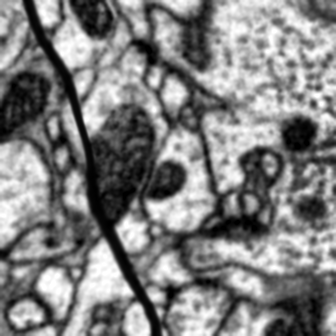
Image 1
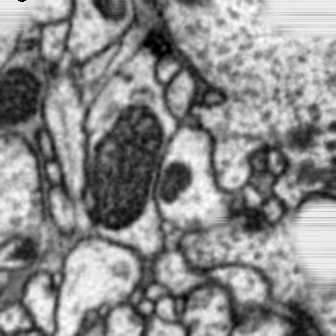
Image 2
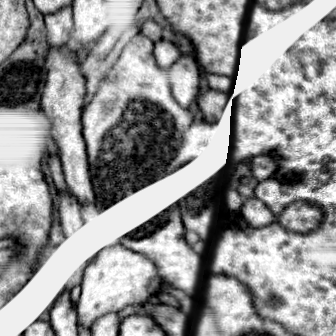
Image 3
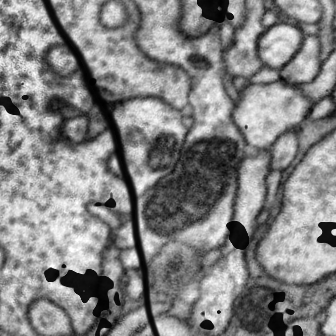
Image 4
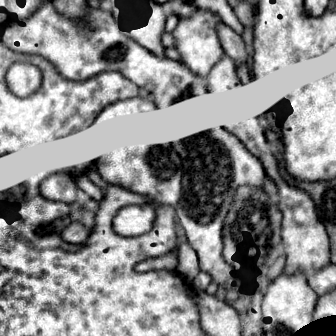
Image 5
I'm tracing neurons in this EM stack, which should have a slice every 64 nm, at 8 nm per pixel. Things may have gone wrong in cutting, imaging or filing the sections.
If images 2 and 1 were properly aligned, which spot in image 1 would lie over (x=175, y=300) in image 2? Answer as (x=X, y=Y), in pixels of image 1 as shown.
(x=162, y=303)

